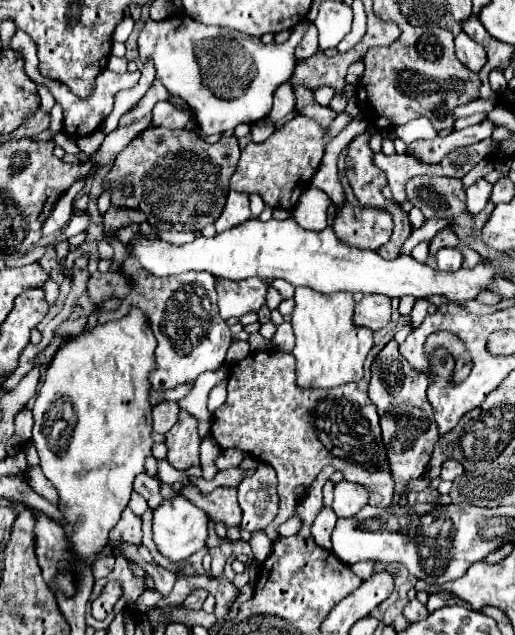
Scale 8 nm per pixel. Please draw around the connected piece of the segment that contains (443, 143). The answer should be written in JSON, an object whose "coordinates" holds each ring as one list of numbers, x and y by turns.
{"coordinates":[[484,120,476,126,464,128,464,130,458,130,458,132,438,134,432,140,416,140,416,142,408,144,406,154,420,160,422,164,438,164,448,152,490,138,492,130,494,130,494,124,490,120]]}

